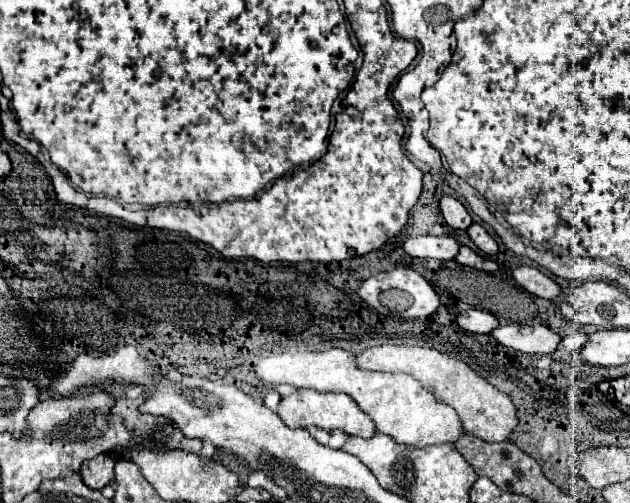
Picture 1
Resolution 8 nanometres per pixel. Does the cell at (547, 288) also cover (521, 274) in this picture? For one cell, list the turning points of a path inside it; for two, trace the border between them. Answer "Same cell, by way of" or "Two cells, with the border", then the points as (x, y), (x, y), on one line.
Same cell, by way of (545, 283)

